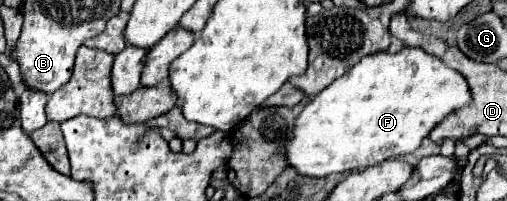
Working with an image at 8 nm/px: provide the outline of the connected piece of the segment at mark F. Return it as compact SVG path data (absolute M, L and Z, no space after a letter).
M404 47L394 55L384 51L362 57L344 77L314 95L296 117L294 135L284 151L286 161L302 177L366 169L416 151L440 119L468 101L464 77L418 47Z

